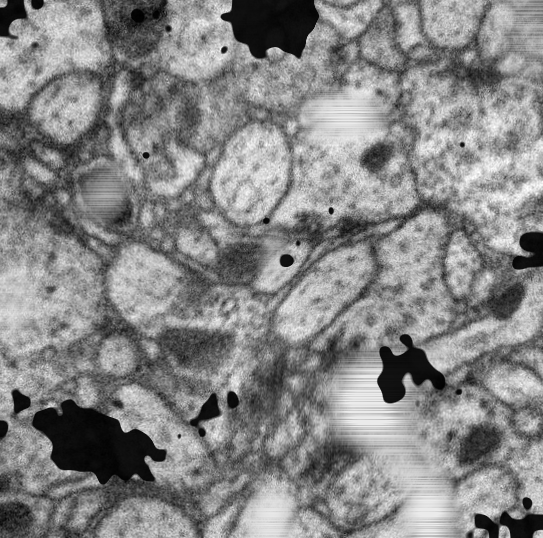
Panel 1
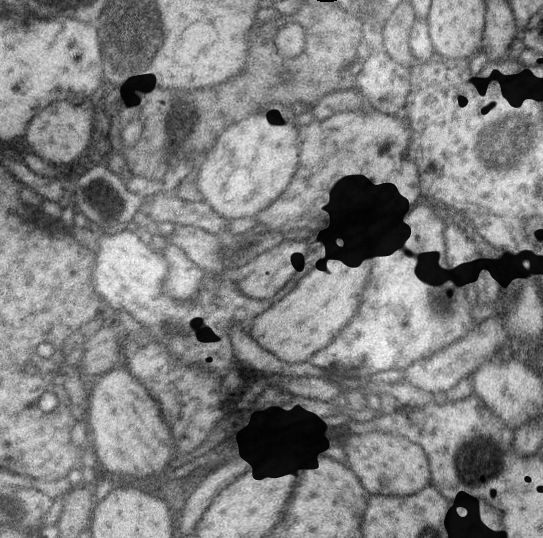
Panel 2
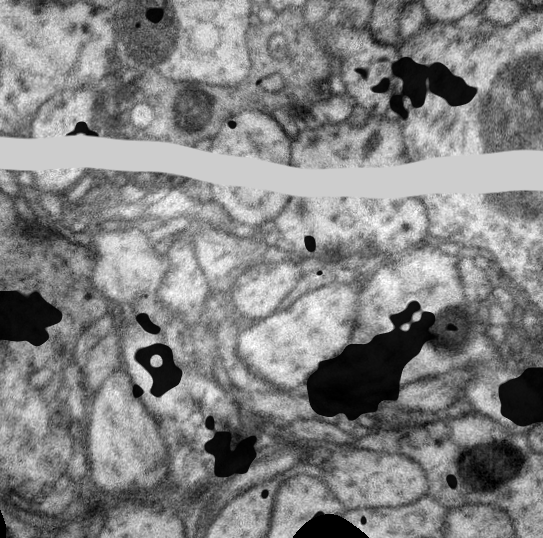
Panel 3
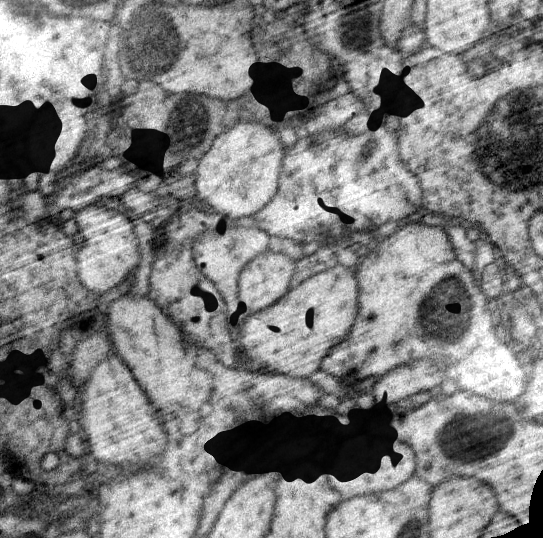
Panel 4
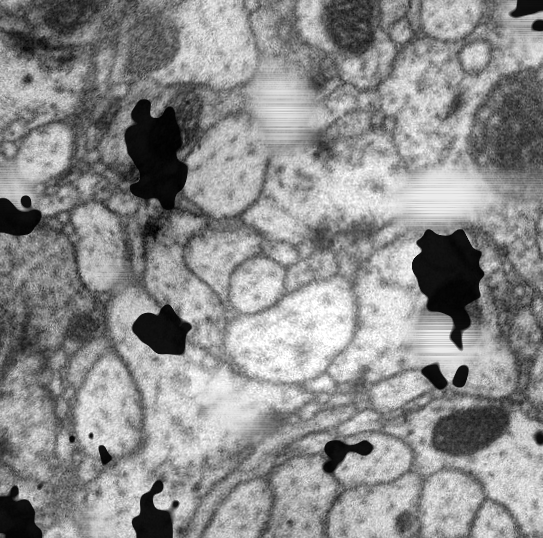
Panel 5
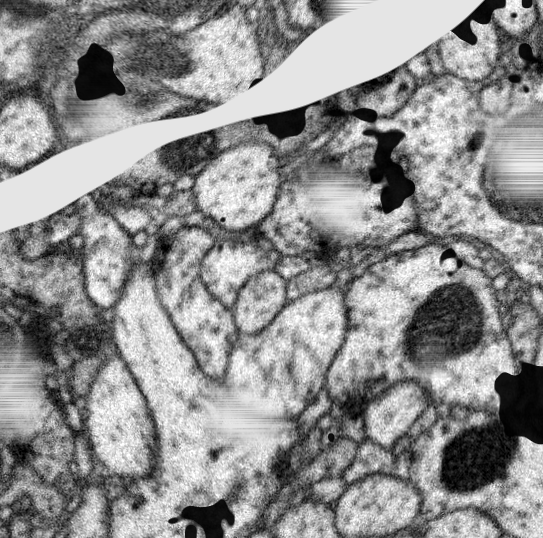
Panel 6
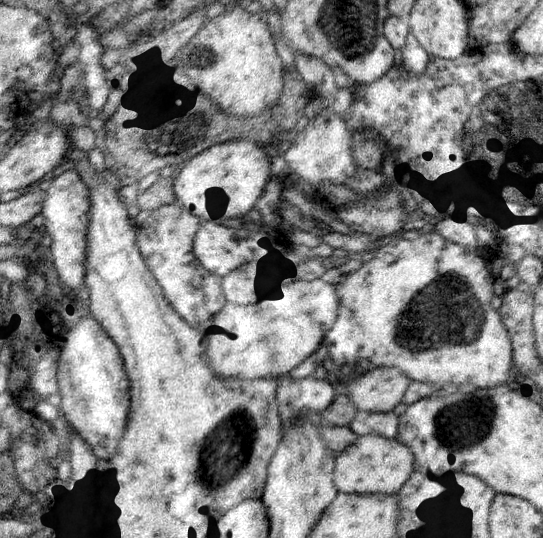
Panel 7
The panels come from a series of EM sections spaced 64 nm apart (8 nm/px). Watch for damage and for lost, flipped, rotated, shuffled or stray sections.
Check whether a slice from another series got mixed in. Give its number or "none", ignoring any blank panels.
none

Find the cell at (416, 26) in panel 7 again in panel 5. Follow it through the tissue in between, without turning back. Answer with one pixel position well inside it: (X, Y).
(452, 7)

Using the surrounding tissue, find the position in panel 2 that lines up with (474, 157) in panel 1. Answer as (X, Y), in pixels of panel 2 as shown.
(470, 151)

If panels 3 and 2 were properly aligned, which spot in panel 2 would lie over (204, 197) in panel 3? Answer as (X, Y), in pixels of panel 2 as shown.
(188, 201)

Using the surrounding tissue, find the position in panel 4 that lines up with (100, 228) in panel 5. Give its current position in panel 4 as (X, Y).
(104, 227)

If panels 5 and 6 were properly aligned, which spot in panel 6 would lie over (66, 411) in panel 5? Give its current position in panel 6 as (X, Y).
(81, 420)

